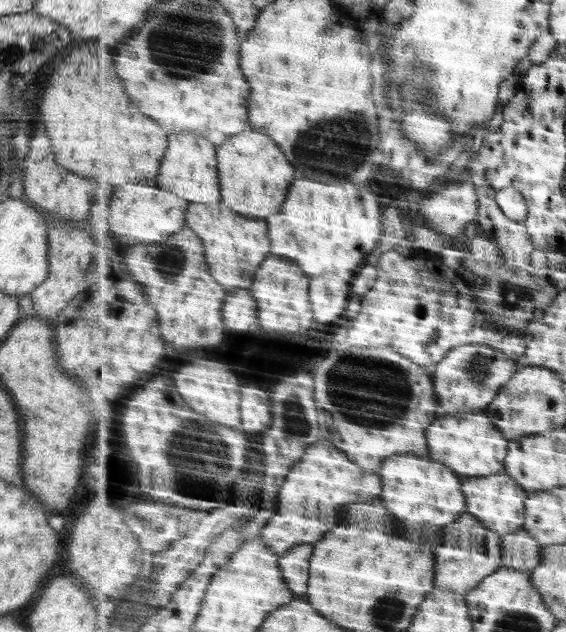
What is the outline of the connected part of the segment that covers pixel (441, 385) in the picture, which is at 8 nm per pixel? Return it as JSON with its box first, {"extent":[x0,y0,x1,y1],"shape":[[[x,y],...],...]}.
{"extent":[433,343,519,417],"shape":[[[471,343],[457,347],[433,366],[435,389],[441,397],[440,417],[455,413],[480,413],[498,398],[503,387],[519,372],[517,360],[489,344]]]}

